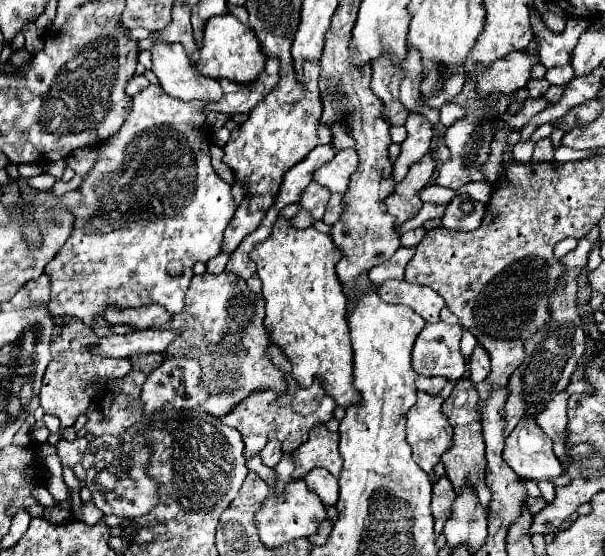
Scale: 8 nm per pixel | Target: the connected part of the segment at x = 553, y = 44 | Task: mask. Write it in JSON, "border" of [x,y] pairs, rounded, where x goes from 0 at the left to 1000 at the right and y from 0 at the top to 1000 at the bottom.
{"border":[[[942,31],[932,56],[926,61],[912,59],[896,45],[893,34],[879,34],[879,56],[889,70],[893,110],[902,124],[912,121],[936,121],[942,113],[942,99],[955,70],[972,49],[972,34]]]}

